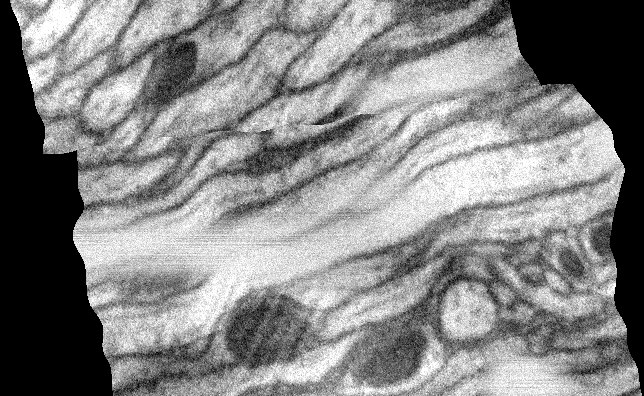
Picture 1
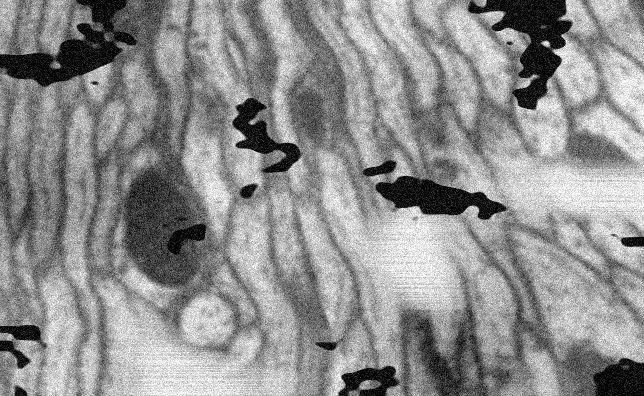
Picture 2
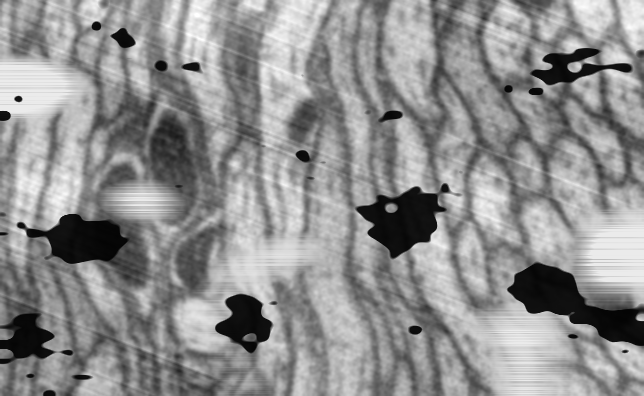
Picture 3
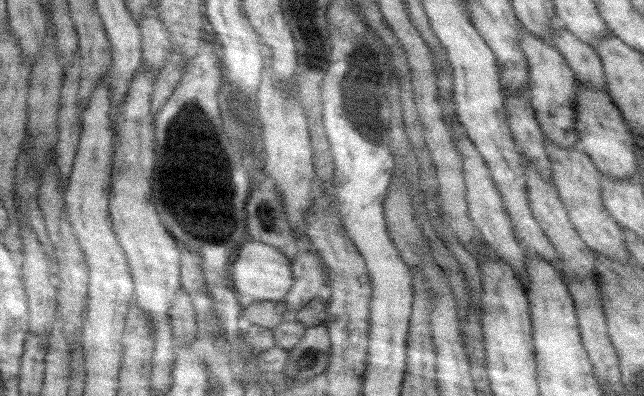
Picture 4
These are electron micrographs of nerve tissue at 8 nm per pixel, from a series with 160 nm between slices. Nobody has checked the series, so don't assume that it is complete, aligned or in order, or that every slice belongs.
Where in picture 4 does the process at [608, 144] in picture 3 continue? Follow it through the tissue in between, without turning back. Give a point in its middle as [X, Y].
[613, 5]

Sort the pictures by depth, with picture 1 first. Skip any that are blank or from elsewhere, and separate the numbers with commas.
1, 2, 4, 3

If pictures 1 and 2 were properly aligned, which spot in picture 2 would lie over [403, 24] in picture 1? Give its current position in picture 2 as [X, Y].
[467, 312]

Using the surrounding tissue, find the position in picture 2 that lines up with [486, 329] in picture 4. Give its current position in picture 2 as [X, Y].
[436, 334]

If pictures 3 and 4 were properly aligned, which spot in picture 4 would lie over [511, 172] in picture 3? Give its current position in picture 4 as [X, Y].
[582, 102]

